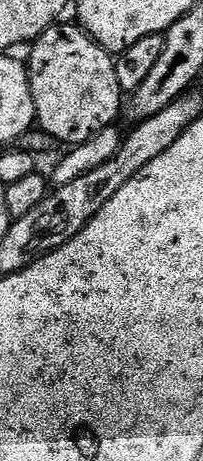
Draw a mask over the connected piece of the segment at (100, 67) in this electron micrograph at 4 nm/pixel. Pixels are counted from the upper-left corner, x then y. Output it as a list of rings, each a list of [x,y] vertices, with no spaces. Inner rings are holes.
[[[63,24],[52,25],[34,41],[30,46],[31,58],[26,58],[25,64],[31,79],[31,105],[35,108],[38,128],[53,135],[56,142],[68,141],[67,145],[72,147],[87,141],[99,129],[110,126],[118,113],[120,116],[125,94],[117,83],[112,54],[88,37],[78,24]]]

